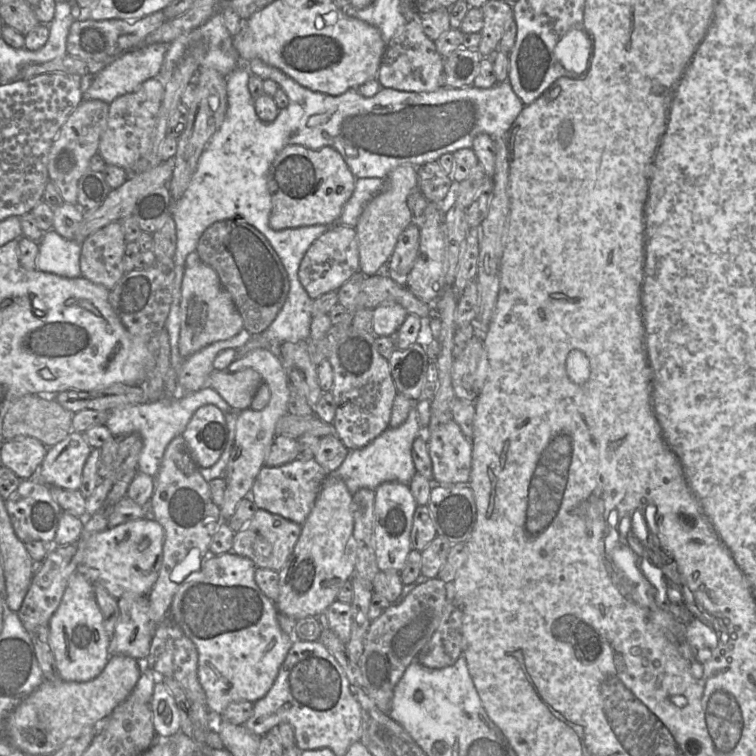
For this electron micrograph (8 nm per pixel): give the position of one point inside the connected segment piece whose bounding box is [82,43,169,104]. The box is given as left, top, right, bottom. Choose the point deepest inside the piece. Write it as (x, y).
(126, 74)

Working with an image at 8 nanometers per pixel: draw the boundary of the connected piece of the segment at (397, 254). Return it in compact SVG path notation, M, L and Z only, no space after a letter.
M410 224L398 237L387 263L387 275L400 286L405 286L417 258L420 246L420 228Z

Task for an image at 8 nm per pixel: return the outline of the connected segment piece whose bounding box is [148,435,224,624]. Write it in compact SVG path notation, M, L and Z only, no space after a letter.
M182 435L174 438L165 450L154 477L154 492L149 502L149 511L150 517L165 531L162 566L148 595L150 619L158 624L169 616L173 597L184 580L200 570L203 561L207 559L212 538L224 521L220 507L212 500L209 483L201 475Z

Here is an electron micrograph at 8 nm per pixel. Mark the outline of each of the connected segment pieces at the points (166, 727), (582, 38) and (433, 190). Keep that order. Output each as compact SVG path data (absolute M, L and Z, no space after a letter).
M157 681L155 683L149 706L153 713L156 737L172 737L181 730L180 714L175 699L163 682Z
M571 29L557 43L555 55L566 70L571 73L585 73L592 56L588 34L582 29Z
M431 161L416 168L423 196L428 202L441 202L453 184L451 176L443 171L438 161Z

